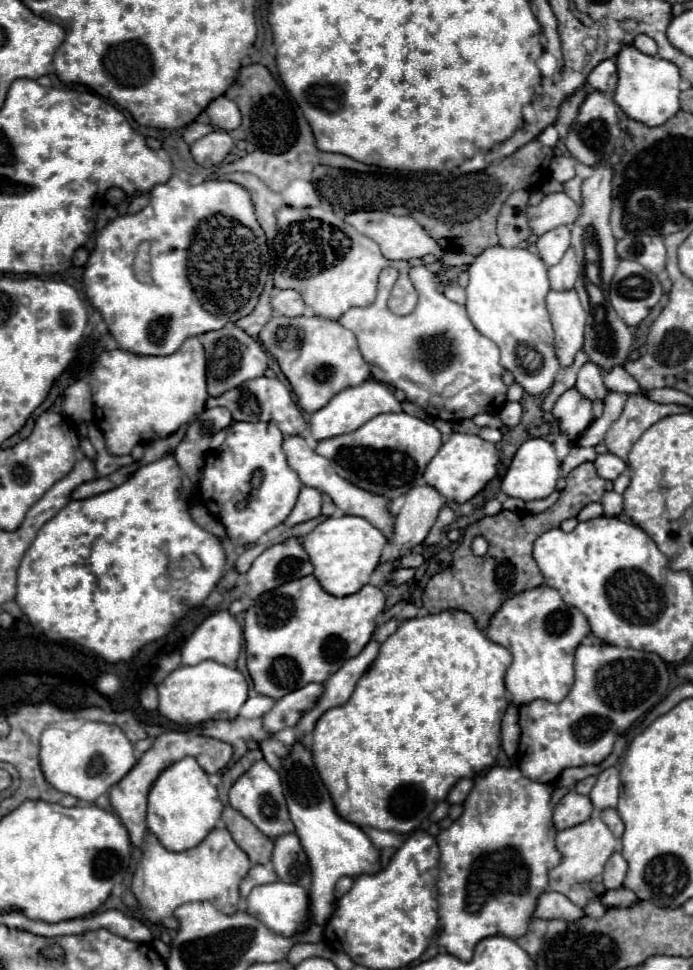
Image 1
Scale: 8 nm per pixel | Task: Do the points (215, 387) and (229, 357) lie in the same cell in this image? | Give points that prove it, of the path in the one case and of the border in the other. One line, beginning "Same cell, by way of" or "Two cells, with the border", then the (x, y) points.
Same cell, by way of (212, 383)

